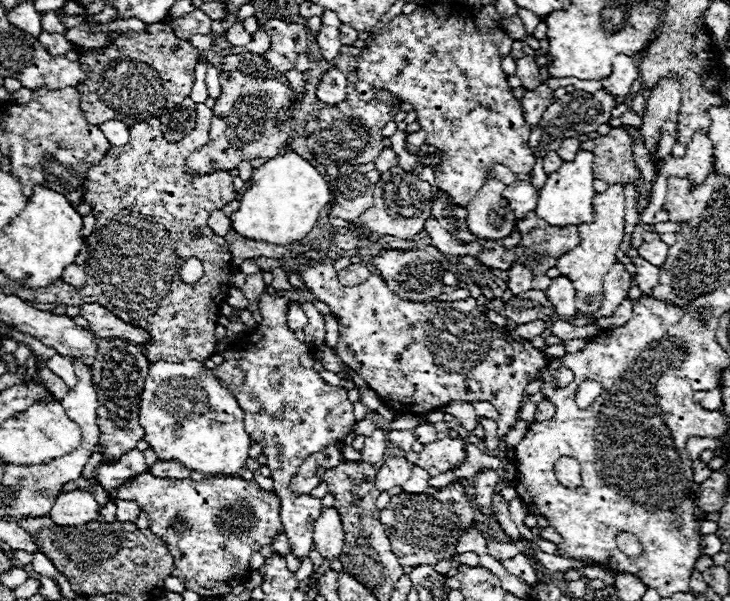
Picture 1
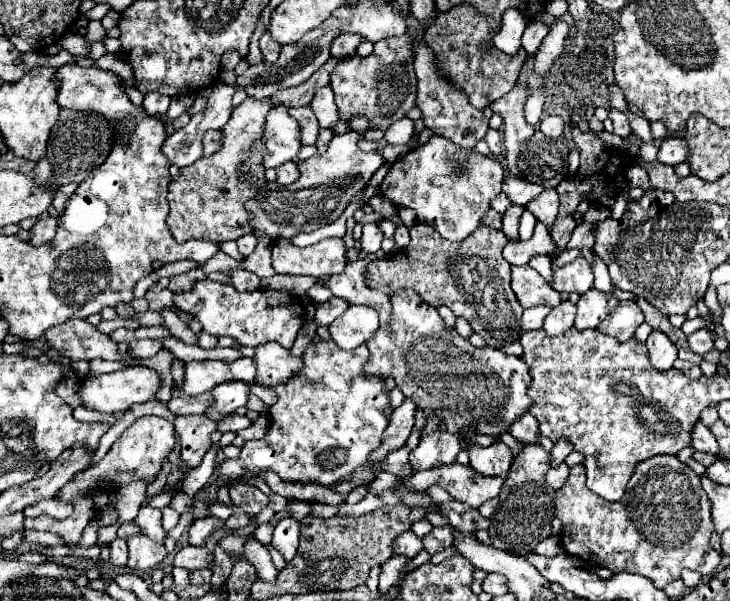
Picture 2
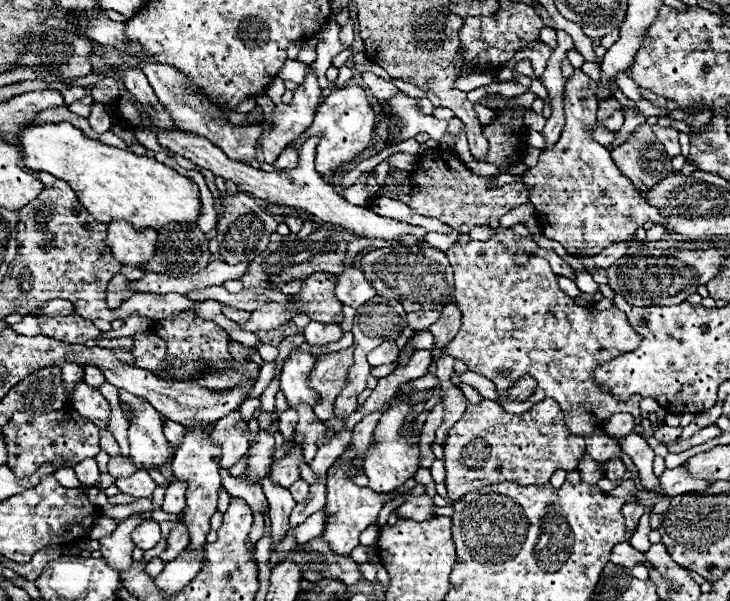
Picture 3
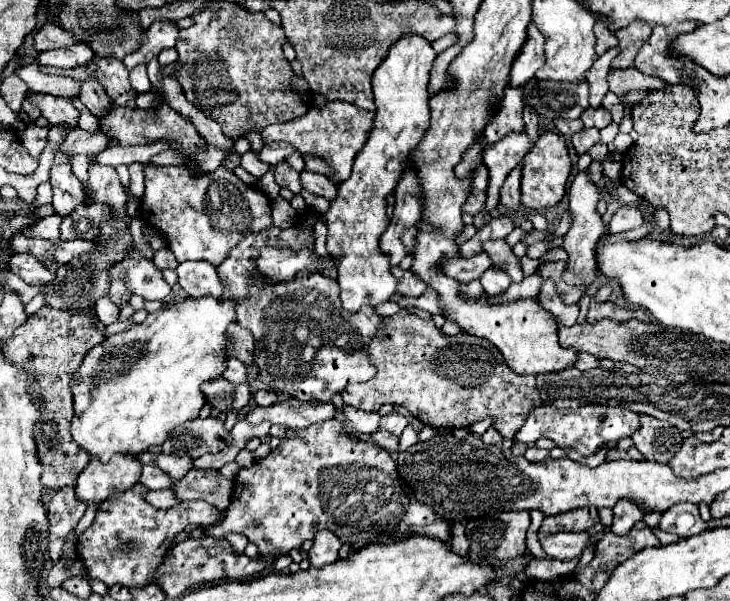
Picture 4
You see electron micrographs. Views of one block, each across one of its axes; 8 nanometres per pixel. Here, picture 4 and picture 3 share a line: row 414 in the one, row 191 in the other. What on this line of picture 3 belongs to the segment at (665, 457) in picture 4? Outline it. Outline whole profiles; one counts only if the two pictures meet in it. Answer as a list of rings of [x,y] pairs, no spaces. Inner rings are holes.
[[[638,126],[632,136],[612,150],[612,160],[640,192],[648,192],[670,176],[672,164],[664,146],[656,140],[650,126]]]

